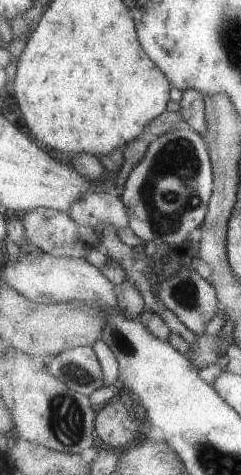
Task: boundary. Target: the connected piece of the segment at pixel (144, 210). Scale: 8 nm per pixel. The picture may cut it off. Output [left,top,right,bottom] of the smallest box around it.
[121,124,215,246]

